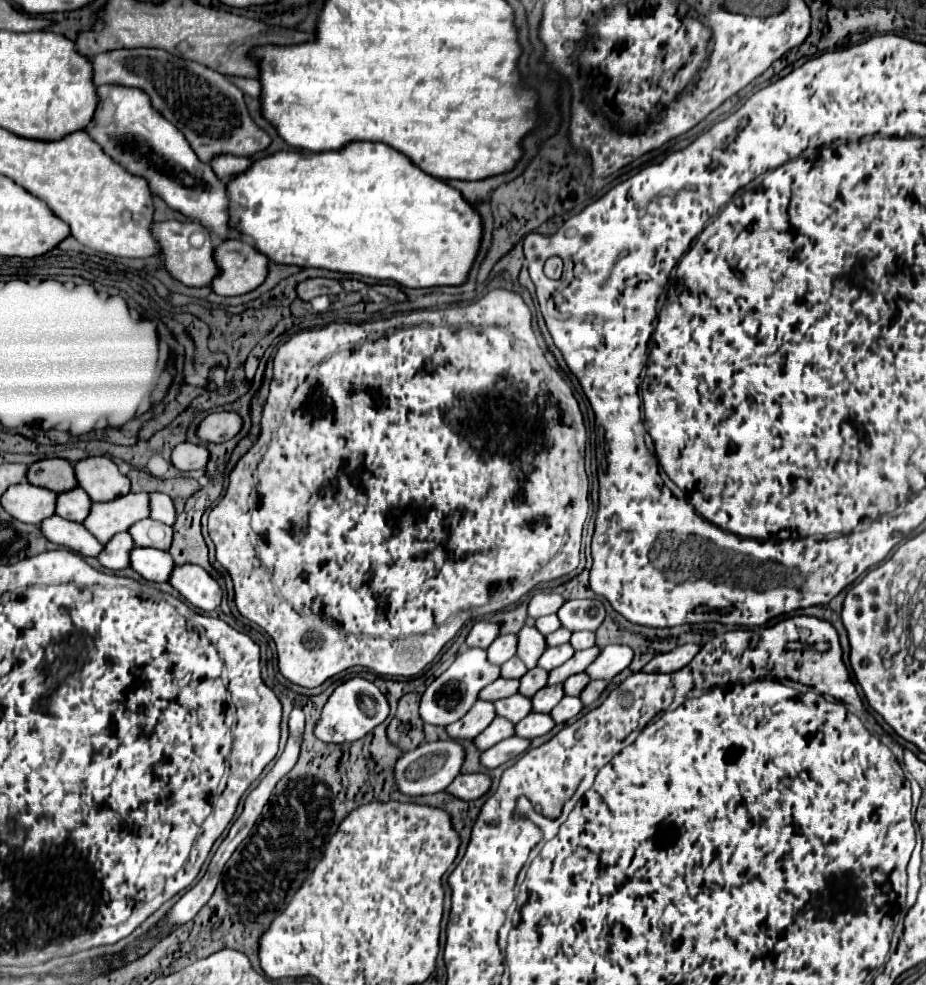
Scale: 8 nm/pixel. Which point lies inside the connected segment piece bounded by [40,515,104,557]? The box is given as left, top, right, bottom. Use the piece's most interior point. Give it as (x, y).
(68, 534)

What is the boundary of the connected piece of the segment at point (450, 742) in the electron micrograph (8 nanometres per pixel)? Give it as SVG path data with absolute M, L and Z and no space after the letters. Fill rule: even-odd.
M446 739L446 741L434 741L434 743L420 743L420 747L406 751L398 763L396 763L396 783L402 793L406 795L428 795L428 793L438 793L444 791L456 775L460 775L462 763L466 759L466 749L456 741L456 739Z

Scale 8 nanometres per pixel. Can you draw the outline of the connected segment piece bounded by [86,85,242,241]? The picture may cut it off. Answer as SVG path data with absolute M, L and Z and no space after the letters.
M102 85L98 87L98 95L100 105L86 133L124 169L130 169L130 173L144 179L148 177L152 193L162 197L172 209L186 217L198 219L222 241L242 239L238 233L232 233L230 227L230 201L224 181L218 179L214 171L210 175L210 165L202 163L196 153L192 153L186 137L170 125L170 121L164 121L164 117L156 113L146 93L132 87Z

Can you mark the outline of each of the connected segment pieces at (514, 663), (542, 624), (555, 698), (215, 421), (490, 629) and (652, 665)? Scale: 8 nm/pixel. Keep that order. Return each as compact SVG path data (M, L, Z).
M512 657L502 665L502 677L504 679L520 679L526 671L528 671L526 665L518 657Z
M546 615L546 617L540 617L536 621L536 629L542 633L542 635L548 635L552 631L556 631L560 627L560 619L558 615Z
M548 685L544 689L540 689L534 697L532 697L532 705L534 705L534 711L538 713L550 713L558 703L560 699L564 697L564 685Z
M212 413L202 421L198 437L208 443L224 443L238 435L240 429L242 417L238 413Z
M478 621L468 639L466 639L466 645L468 647L482 647L482 649L488 649L490 643L500 635L500 627L496 623L490 623L490 621Z
M682 645L682 647L676 647L670 653L656 655L644 667L644 671L648 671L648 673L672 673L672 671L678 671L678 669L686 667L696 657L698 651L700 651L700 645Z

